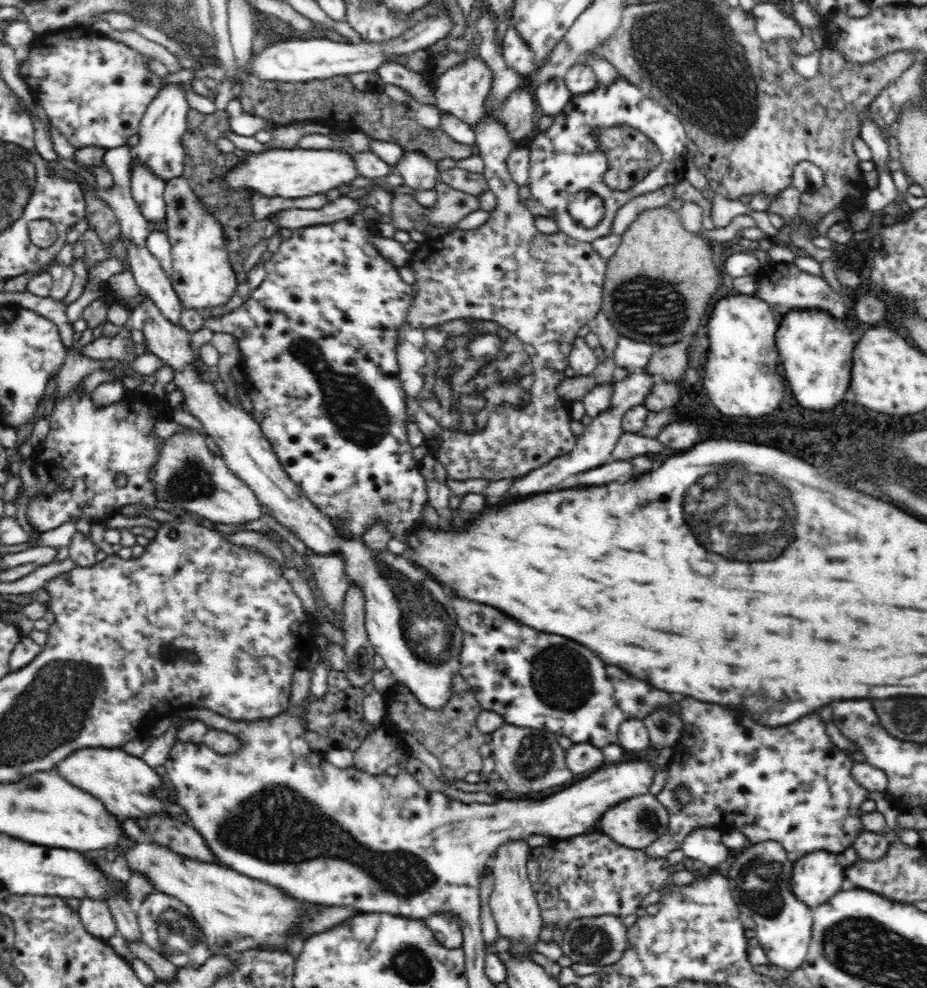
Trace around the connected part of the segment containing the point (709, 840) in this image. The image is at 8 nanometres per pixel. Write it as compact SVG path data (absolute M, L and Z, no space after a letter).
M696 827L684 838L681 850L687 858L703 862L705 870L716 870L716 867L728 858L729 853L721 837L719 830Z

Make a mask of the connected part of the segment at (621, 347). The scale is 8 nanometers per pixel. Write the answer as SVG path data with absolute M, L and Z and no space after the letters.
M620 337L614 350L614 363L629 371L644 370L654 355L652 344Z

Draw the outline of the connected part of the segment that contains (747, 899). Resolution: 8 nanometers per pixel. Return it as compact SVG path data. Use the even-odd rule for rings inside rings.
M775 841L754 844L750 848L744 849L736 856L730 856L726 864L728 870L722 872L728 877L729 887L736 903L748 908L748 914L755 923L754 932L759 940L759 945L763 948L770 963L784 967L784 970L794 971L801 966L807 955L809 944L811 943L813 912L804 902L792 893L792 861L788 859L785 849Z

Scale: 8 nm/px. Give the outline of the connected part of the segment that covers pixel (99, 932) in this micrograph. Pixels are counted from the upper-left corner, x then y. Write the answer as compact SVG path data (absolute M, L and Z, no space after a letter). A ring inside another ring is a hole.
M80 899L78 910L85 929L94 937L107 940L117 931L114 917L101 901Z

